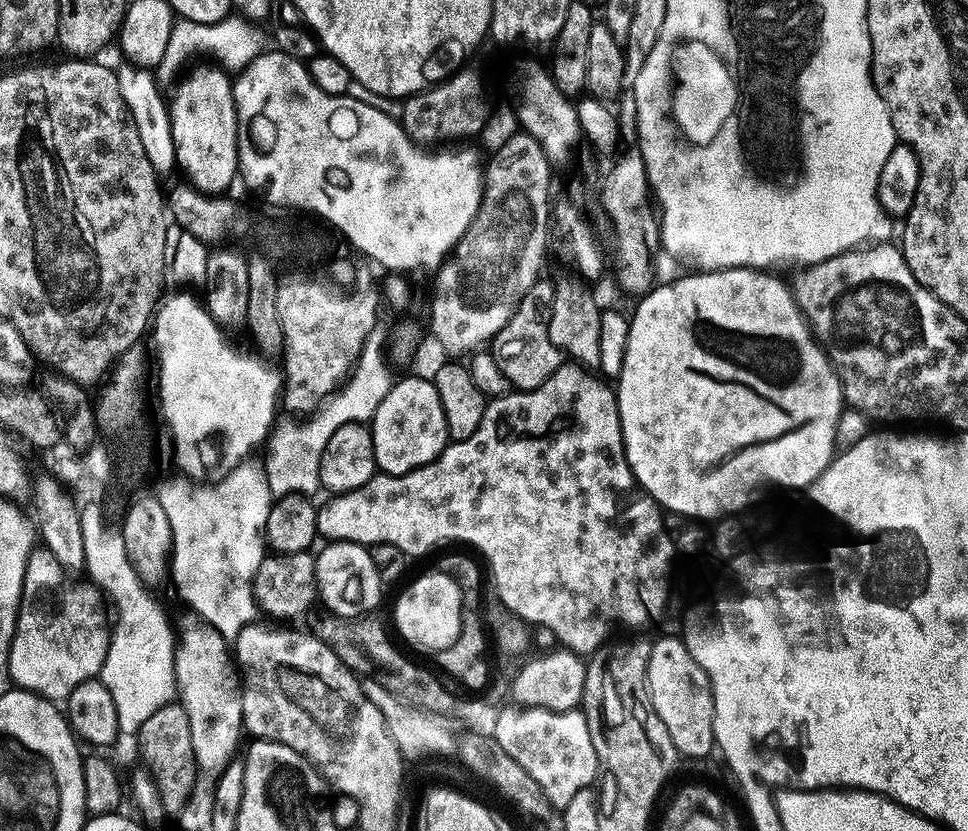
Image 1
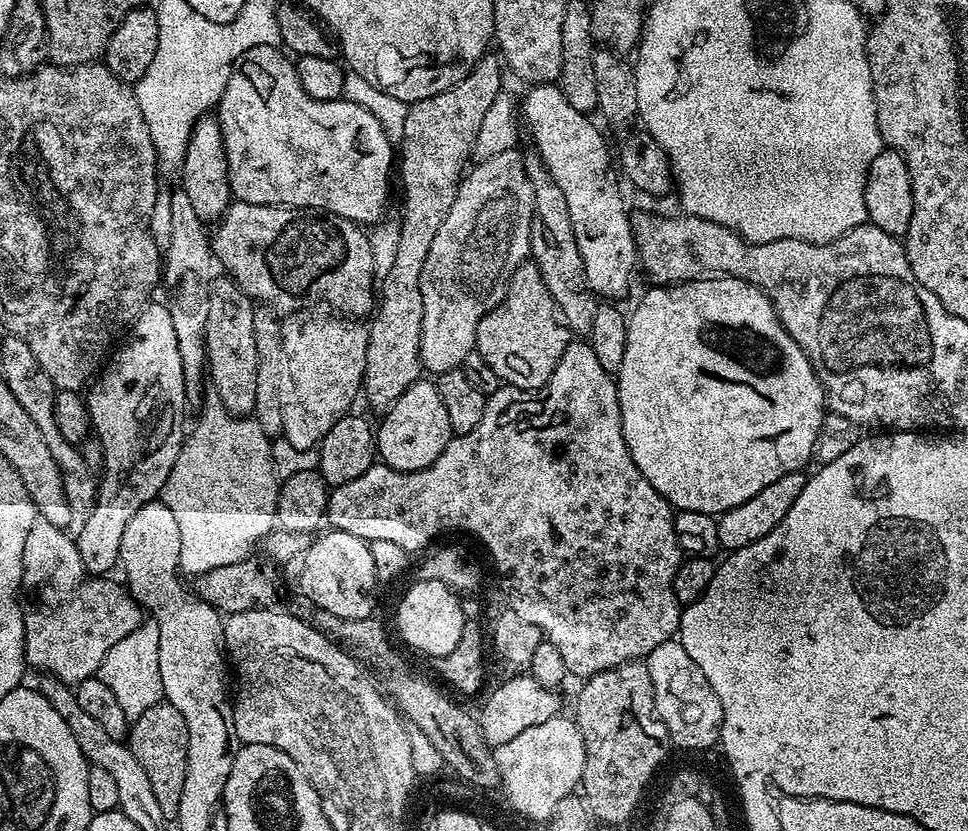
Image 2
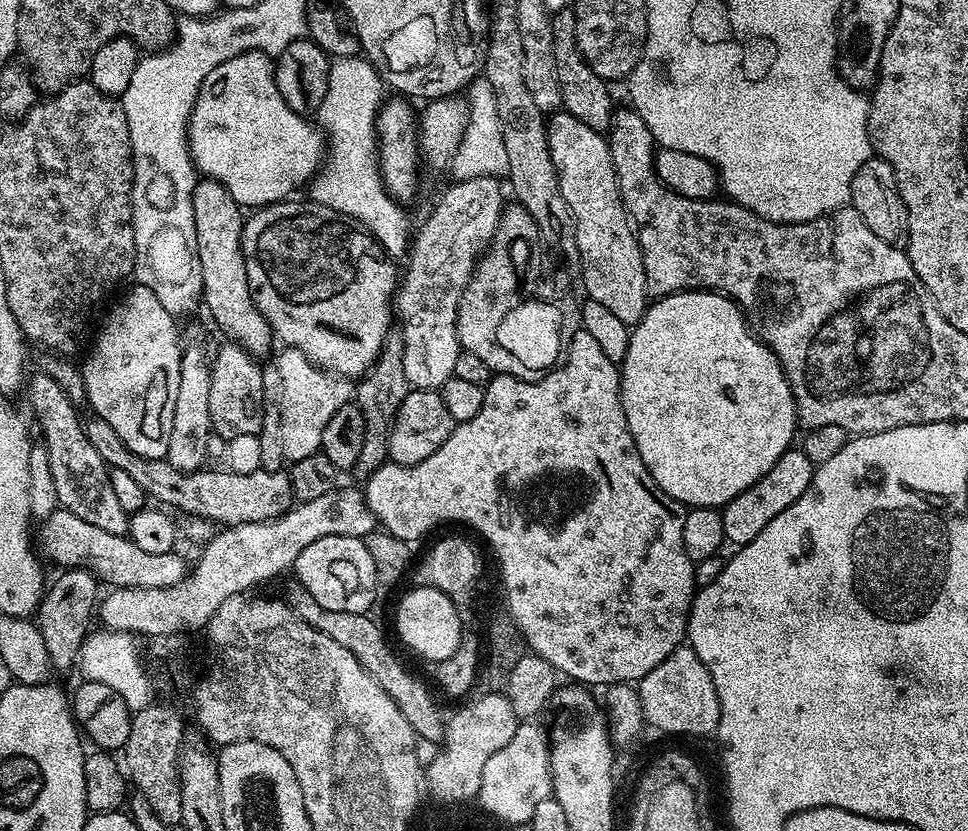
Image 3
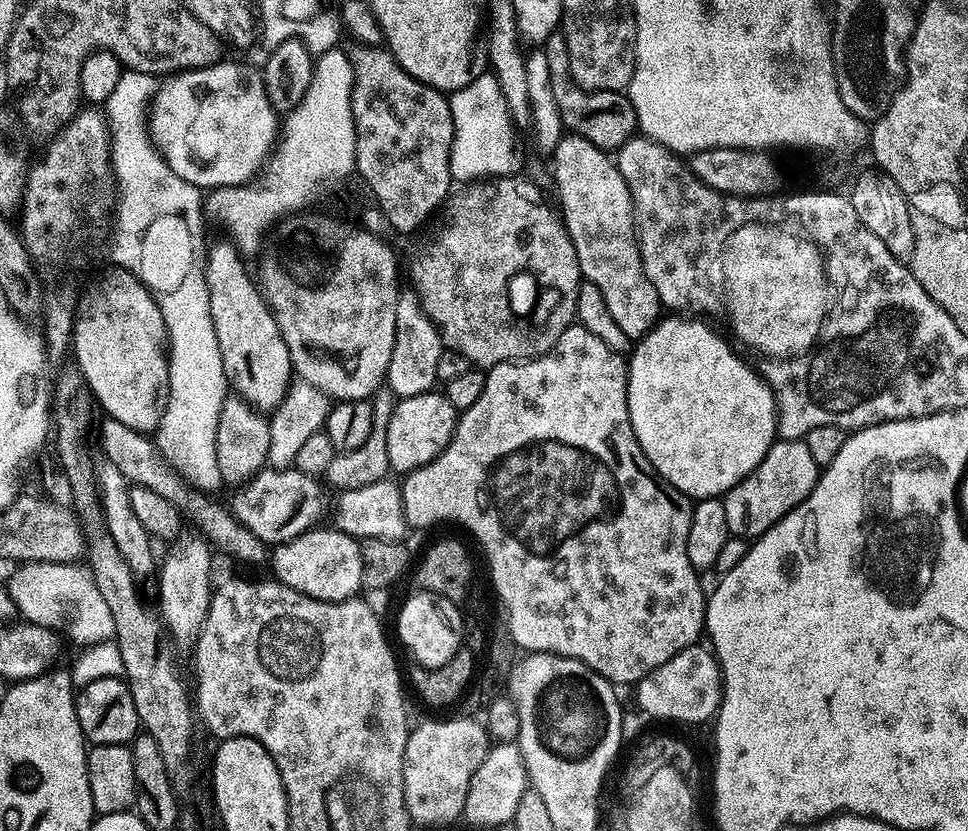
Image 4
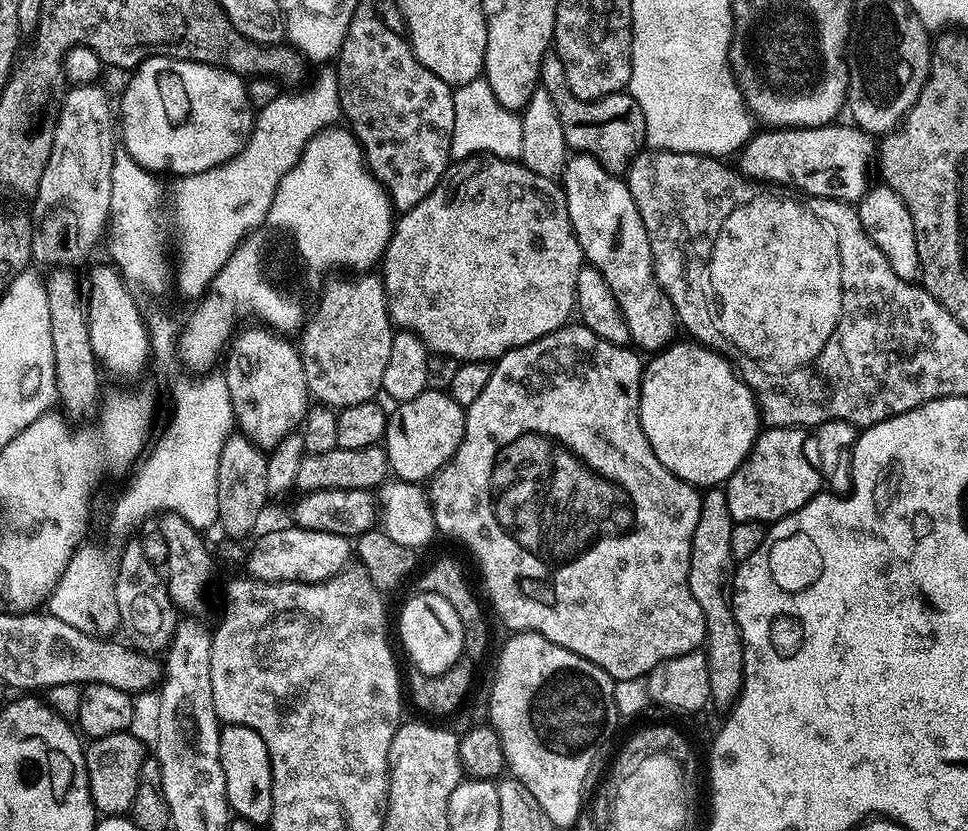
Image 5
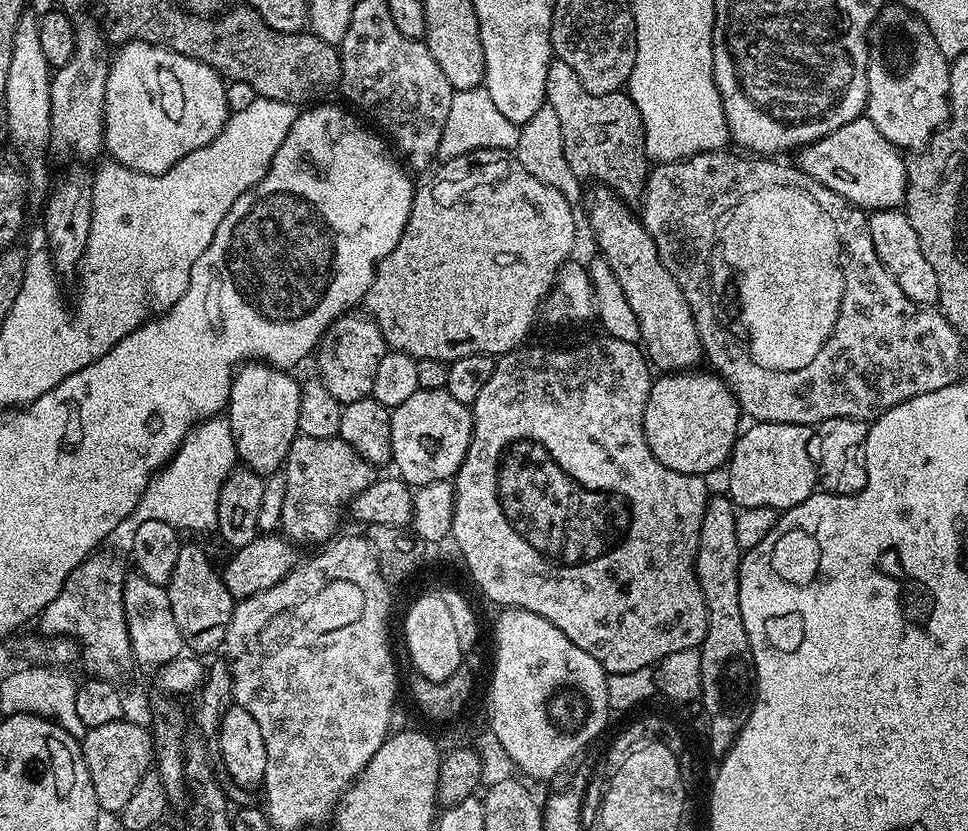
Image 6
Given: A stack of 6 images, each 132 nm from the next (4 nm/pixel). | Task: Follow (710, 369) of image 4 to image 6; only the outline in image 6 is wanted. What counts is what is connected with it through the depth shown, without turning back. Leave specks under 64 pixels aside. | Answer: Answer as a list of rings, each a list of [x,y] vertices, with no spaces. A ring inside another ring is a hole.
[[[700,371],[670,372],[653,379],[644,411],[644,441],[662,466],[707,477],[731,456],[742,428],[742,413],[724,381],[711,371]]]

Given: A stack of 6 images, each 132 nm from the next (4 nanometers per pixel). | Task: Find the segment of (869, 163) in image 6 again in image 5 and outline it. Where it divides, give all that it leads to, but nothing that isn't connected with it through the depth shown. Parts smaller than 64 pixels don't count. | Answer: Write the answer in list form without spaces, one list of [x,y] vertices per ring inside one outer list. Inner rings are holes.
[[[840,123],[823,124],[817,128],[773,127],[771,130],[764,130],[768,132],[757,131],[752,139],[739,149],[740,165],[738,165],[738,171],[741,176],[753,182],[763,182],[768,186],[785,184],[788,187],[785,189],[795,190],[808,198],[858,202],[870,187],[870,181],[868,181],[869,137],[851,123]]]

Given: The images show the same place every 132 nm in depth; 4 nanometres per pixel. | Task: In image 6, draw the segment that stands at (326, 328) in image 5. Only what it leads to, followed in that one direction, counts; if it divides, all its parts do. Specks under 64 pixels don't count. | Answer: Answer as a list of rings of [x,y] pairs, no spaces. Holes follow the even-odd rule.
[[[345,314],[338,317],[324,331],[314,353],[316,368],[320,371],[317,372],[318,379],[342,406],[372,395],[374,374],[378,371],[386,351],[382,330],[378,330],[372,317],[367,314],[356,315]]]

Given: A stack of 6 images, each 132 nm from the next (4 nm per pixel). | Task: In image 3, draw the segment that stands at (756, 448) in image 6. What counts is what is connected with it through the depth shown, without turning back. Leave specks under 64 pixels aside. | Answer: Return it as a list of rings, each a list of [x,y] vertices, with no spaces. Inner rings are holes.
[[[799,447],[789,448],[782,458],[778,458],[778,462],[774,462],[774,466],[770,466],[770,470],[766,470],[766,474],[762,474],[762,478],[758,478],[758,482],[754,482],[754,486],[742,490],[742,494],[724,505],[720,517],[725,541],[729,545],[743,546],[758,538],[758,534],[762,534],[762,530],[766,530],[766,526],[770,526],[770,522],[786,510],[786,506],[794,506],[794,502],[806,494],[816,470],[817,465],[812,464]]]

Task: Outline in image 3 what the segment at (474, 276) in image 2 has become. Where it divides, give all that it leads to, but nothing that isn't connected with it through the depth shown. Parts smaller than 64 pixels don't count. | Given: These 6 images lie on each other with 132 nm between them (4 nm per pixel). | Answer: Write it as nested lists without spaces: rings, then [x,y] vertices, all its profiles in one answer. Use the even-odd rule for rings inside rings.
[[[483,176],[482,178],[472,178],[470,180],[456,180],[444,192],[444,197],[437,202],[432,208],[432,213],[424,220],[424,225],[419,229],[415,229],[414,237],[410,242],[410,251],[406,257],[408,269],[403,269],[402,279],[398,284],[398,320],[404,325],[398,328],[400,337],[404,339],[402,346],[402,370],[406,370],[406,378],[409,385],[416,390],[439,390],[452,376],[454,370],[454,361],[458,359],[458,354],[462,351],[460,347],[460,339],[458,338],[458,330],[456,329],[456,311],[460,305],[460,299],[464,293],[464,287],[468,285],[468,279],[472,277],[473,271],[482,255],[492,242],[492,237],[496,235],[496,227],[500,221],[500,216],[504,213],[506,207],[506,199],[504,200],[504,192],[500,189],[501,181],[495,176]]]

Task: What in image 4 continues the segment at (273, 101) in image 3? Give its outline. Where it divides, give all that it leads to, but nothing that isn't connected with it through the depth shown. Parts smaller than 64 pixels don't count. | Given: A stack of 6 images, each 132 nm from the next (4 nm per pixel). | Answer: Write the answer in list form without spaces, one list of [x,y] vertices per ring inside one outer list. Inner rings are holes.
[[[225,59],[219,64],[212,64],[208,68],[193,68],[187,72],[182,72],[171,77],[170,86],[161,94],[154,104],[154,111],[150,116],[150,131],[154,142],[164,155],[164,160],[178,178],[186,178],[194,187],[201,190],[211,190],[214,188],[239,188],[240,185],[249,183],[256,171],[263,169],[269,163],[274,149],[278,144],[278,113],[272,108],[270,98],[266,94],[264,77],[259,67],[251,68],[248,64],[235,64],[234,61]]]

